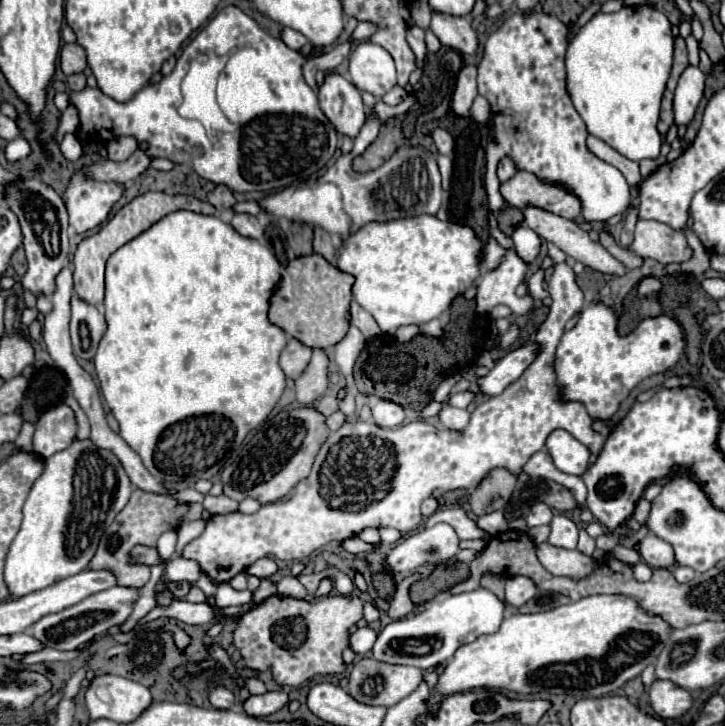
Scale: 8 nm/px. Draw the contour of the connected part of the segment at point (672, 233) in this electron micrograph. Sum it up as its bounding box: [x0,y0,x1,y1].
[628,220,692,264]

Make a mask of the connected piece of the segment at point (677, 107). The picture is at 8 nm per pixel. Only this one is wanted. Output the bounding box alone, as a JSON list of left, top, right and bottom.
[674,66,704,126]

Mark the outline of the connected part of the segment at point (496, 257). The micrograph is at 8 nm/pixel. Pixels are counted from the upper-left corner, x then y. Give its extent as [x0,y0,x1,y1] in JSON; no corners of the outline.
[484,236,506,272]

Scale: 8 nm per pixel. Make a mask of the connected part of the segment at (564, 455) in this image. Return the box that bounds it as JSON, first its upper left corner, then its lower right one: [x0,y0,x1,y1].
[546,428,590,476]

